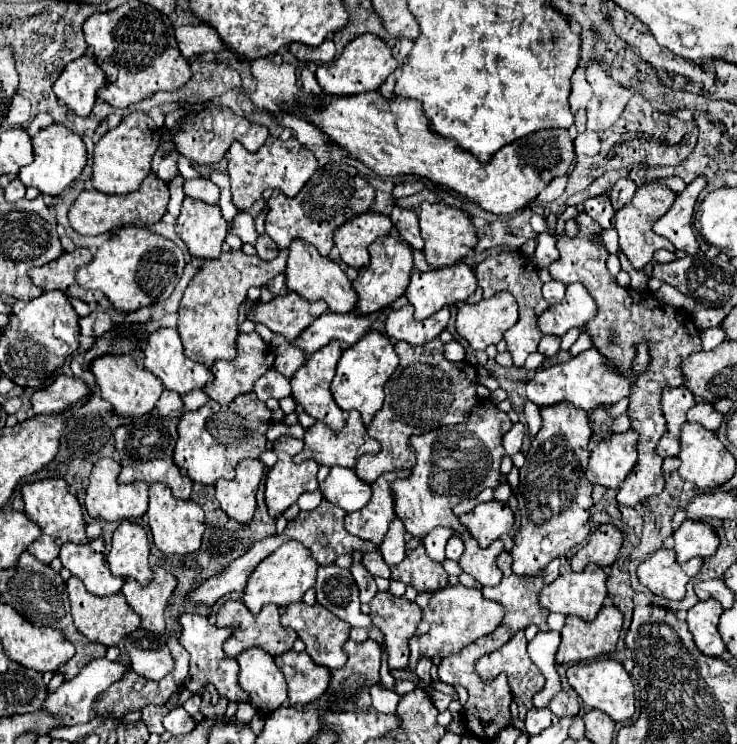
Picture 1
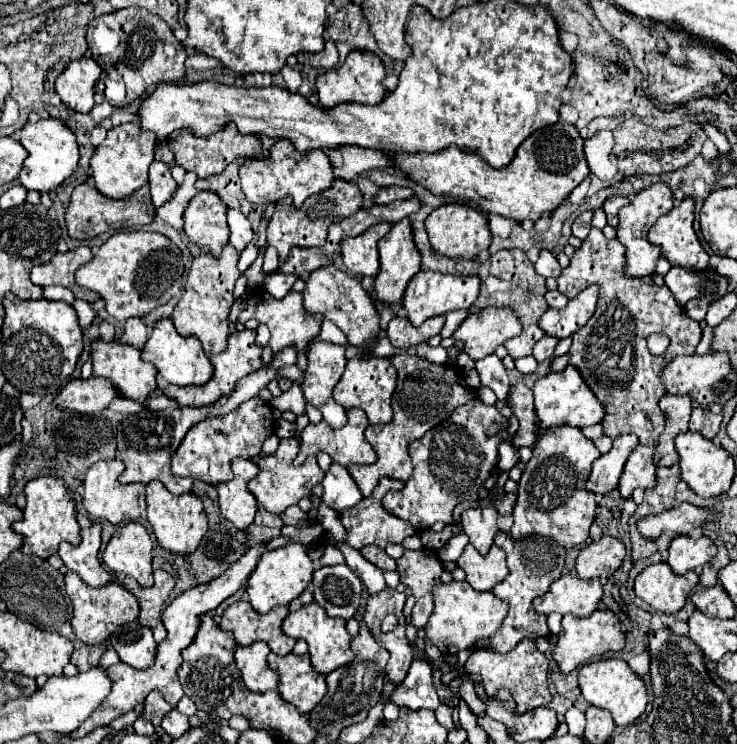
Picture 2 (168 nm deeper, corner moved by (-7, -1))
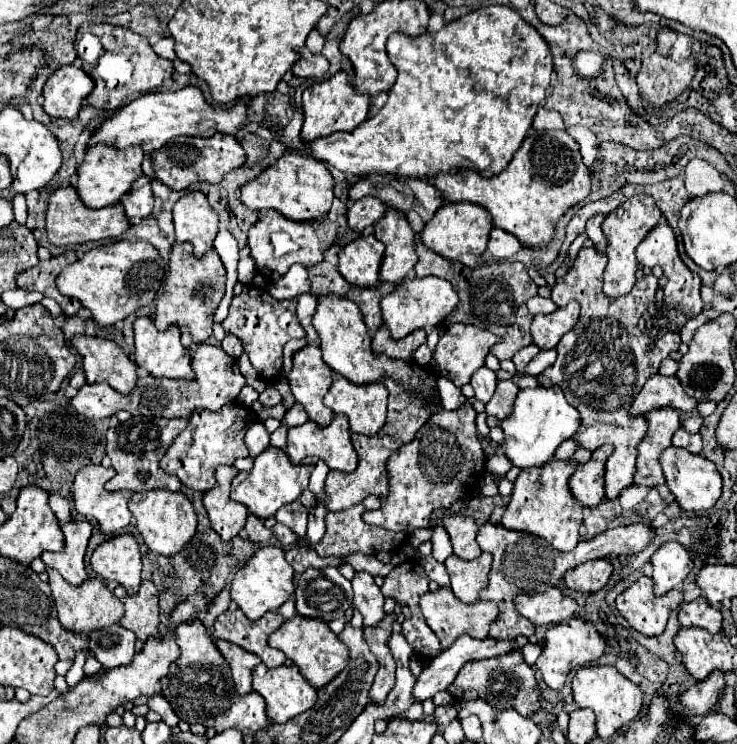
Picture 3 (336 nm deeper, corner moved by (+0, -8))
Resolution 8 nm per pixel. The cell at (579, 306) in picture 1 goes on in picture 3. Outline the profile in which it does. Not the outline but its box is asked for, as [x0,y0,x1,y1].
[530,302,580,350]

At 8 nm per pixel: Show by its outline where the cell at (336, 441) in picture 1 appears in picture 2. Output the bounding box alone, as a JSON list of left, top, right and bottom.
[295,409,377,467]

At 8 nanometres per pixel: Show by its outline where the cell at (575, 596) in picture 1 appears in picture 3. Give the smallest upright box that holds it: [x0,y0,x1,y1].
[514,588,578,626]

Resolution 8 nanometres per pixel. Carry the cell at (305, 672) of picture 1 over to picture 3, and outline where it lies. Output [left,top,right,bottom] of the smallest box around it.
[252,664,316,724]

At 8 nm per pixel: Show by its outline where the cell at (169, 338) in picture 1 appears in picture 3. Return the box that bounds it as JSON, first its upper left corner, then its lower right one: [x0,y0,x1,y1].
[134,318,194,378]

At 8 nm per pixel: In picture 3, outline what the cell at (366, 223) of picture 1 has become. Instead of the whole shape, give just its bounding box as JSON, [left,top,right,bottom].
[338,234,384,288]

